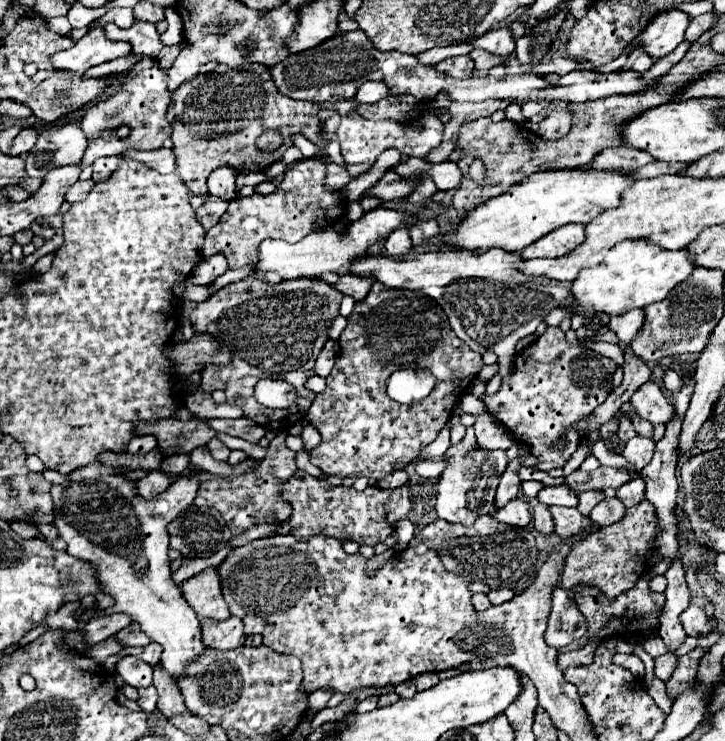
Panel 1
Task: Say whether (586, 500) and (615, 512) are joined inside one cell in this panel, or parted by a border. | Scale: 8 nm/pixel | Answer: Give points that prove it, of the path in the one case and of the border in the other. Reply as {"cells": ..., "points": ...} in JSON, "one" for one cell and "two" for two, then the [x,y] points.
{"cells":"two","points":[[589,516],[592,513],[592,510],[598,504],[601,504],[601,501],[604,501],[606,498]]}

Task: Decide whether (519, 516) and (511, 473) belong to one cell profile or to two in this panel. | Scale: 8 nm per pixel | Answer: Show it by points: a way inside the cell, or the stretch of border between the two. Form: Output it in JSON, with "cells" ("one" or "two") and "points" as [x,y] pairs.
{"cells":"two","points":[[494,510],[502,509],[505,505],[508,505],[511,501],[513,501],[513,499],[519,498]]}

